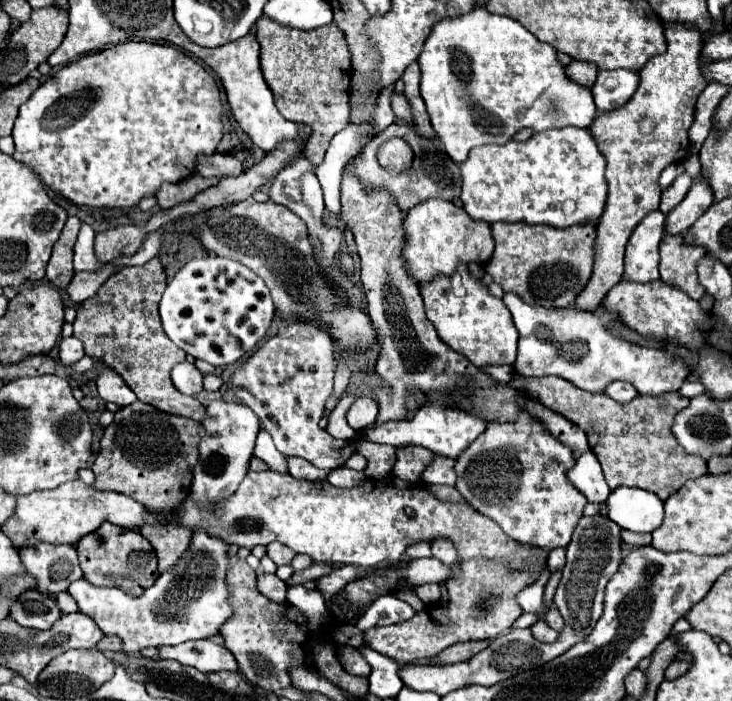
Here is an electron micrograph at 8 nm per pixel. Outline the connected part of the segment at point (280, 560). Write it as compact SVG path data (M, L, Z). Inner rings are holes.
M273 541L273 543L267 545L267 557L273 559L275 565L287 565L287 563L291 563L291 559L295 557L295 551L289 549L289 547L283 545L283 543L275 543L275 541Z

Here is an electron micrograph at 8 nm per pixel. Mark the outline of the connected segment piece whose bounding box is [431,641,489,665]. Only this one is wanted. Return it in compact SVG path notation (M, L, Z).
M469 641L465 645L451 645L447 647L443 653L431 657L431 665L453 665L453 663L461 663L471 659L473 655L477 655L479 651L483 651L489 645L489 641Z

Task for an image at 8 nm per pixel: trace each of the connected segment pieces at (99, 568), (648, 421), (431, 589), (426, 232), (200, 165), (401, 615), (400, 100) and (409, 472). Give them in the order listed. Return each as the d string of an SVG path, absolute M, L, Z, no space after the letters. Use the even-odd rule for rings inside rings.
M105 523L97 531L85 535L77 543L79 565L83 577L95 587L117 587L131 597L139 597L149 585L153 585L157 573L157 557L151 543L135 529L121 529Z
M515 375L511 385L535 397L541 405L563 415L585 431L589 447L599 459L605 481L611 489L617 489L619 485L639 487L655 493L661 501L665 501L687 481L707 473L707 463L701 457L687 455L671 433L675 415L689 405L689 399L681 397L679 393L665 393L657 397L637 395L631 403L617 403L607 395L581 391L561 377L535 379Z
M433 583L415 587L415 593L417 593L417 597L419 597L425 605L433 605L433 603L437 603L439 597L441 597L441 589L439 589L439 585L433 585Z
M427 199L413 209L407 211L405 221L405 247L403 247L403 263L411 279L417 285L431 283L437 275L451 277L461 263L477 263L483 265L491 259L495 243L487 223L471 221L463 209L451 201L443 199Z
M213 153L205 157L197 157L195 171L203 177L237 177L239 173L245 173L245 165L233 155Z
M390 593L384 594L371 603L371 613L363 615L361 631L367 631L369 627L375 625L391 625L403 619L411 619L413 613L415 609L409 603L401 601Z
M397 91L391 93L391 107L393 107L393 113L397 119L405 121L407 125L413 125L413 113L411 113L409 101L403 93L397 93Z
M399 447L393 475L407 483L417 483L433 459L435 455L423 447Z

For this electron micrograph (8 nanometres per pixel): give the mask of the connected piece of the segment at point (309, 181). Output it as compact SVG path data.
M307 171L301 175L299 179L299 185L301 185L301 195L303 195L303 203L311 209L311 215L321 221L323 219L323 211L325 211L325 205L323 205L323 195L321 195L321 185L317 181L317 177Z

